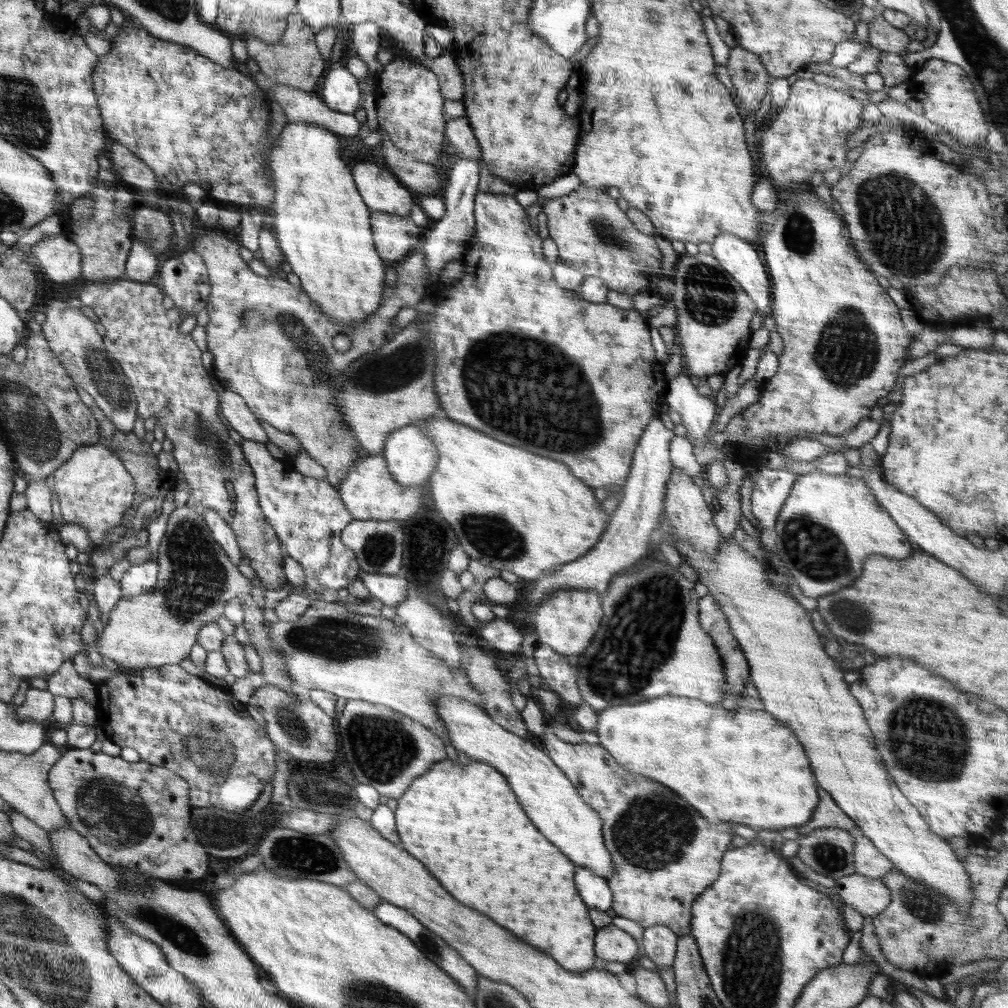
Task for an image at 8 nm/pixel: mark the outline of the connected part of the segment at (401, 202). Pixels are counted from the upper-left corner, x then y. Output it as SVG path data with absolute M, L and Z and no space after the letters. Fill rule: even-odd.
M367 158L357 163L351 172L359 195L371 211L410 218L414 206L410 190L384 164Z

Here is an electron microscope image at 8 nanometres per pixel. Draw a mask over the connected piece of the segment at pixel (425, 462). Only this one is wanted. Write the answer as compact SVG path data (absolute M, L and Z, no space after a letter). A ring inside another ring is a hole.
M418 423L398 427L386 439L382 455L387 462L393 479L402 487L418 487L426 484L437 465L439 452L434 441L423 431Z

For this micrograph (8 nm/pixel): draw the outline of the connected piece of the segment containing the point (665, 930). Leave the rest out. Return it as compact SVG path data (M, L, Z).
M663 924L647 928L643 932L645 956L659 968L673 966L679 936Z

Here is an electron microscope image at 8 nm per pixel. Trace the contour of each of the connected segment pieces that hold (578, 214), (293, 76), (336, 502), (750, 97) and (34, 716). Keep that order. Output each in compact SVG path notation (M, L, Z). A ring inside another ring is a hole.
M581 184L581 186L572 191L570 194L566 196L559 196L558 198L549 199L543 205L543 212L545 212L547 216L547 227L548 227L548 234L549 237L556 243L556 247L558 247L558 255L559 260L571 263L577 269L582 271L582 274L585 274L586 277L588 276L598 276L602 279L605 279L607 283L607 287L610 289L616 289L620 292L628 293L630 296L634 296L636 293L647 291L658 291L657 283L659 280L660 275L658 275L659 268L661 268L662 263L662 254L660 252L660 248L658 248L658 244L656 244L656 240L654 239L654 235L646 235L642 233L624 211L620 209L617 205L617 200L610 197L606 194L604 190L601 189L592 189L588 186Z
M296 12L287 18L285 33L274 44L268 44L255 36L244 36L249 58L256 60L259 72L265 74L274 84L288 85L298 90L312 93L325 74L325 60L317 49L315 32L312 27Z
M244 439L240 444L246 462L255 474L259 505L272 525L283 550L304 569L304 593L322 597L325 590L346 588L361 575L355 554L341 541L341 532L352 522L337 489L325 479L312 478L296 471L288 471L274 458L265 443Z
M741 46L731 49L726 68L742 102L739 112L744 120L745 116L760 108L760 101L768 93L768 82L771 82L773 77L764 68L757 54L748 52Z
M30 686L24 702L15 711L23 720L39 720L40 723L45 723L51 721L54 710L54 693Z

